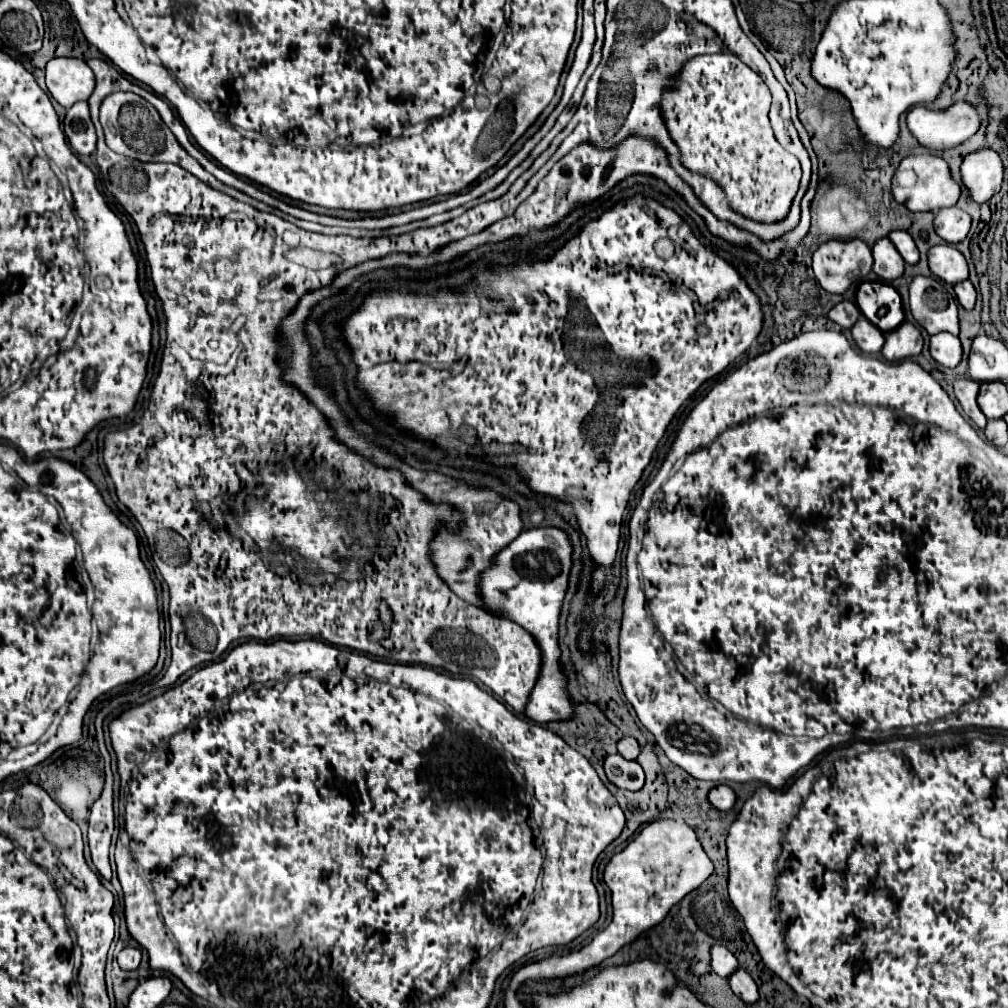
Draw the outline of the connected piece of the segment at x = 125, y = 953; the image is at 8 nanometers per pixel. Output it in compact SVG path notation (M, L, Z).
M124 947L120 953L118 953L118 963L120 963L120 969L122 971L134 971L138 969L140 965L140 949L134 949L134 947Z

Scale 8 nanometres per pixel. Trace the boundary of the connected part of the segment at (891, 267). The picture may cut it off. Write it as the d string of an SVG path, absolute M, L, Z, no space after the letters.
M888 237L878 239L872 247L872 255L874 255L874 273L882 279L882 281L894 281L904 273L904 259L900 257L900 253L896 251L896 247L890 243Z

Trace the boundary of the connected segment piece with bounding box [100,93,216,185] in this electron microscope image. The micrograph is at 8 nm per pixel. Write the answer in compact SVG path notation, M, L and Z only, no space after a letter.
M112 93L102 101L100 107L100 123L104 127L104 135L106 135L106 145L126 157L138 159L138 161L156 161L156 163L174 163L180 165L182 169L194 173L196 177L204 179L208 185L216 185L216 179L204 171L204 167L190 157L180 143L176 141L176 137L172 135L172 131L168 129L168 125L160 119L158 111L140 95L136 93Z

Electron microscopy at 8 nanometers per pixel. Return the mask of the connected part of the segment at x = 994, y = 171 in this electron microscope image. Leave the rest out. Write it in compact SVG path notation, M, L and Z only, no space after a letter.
M978 149L968 153L960 165L962 183L970 193L970 199L976 203L986 203L994 193L1000 191L1004 165L996 151Z

